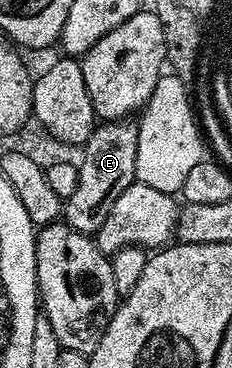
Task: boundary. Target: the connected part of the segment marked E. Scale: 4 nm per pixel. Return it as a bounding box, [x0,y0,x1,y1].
[61,119,138,236]

